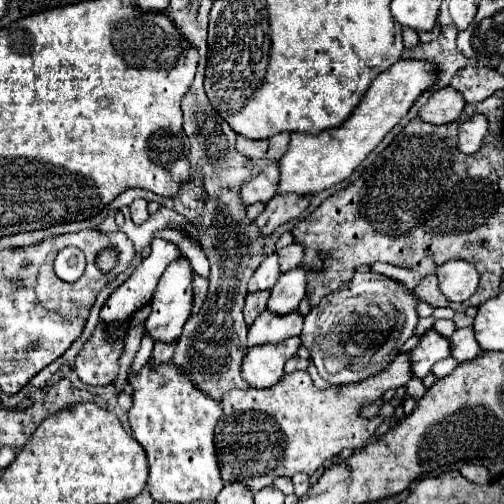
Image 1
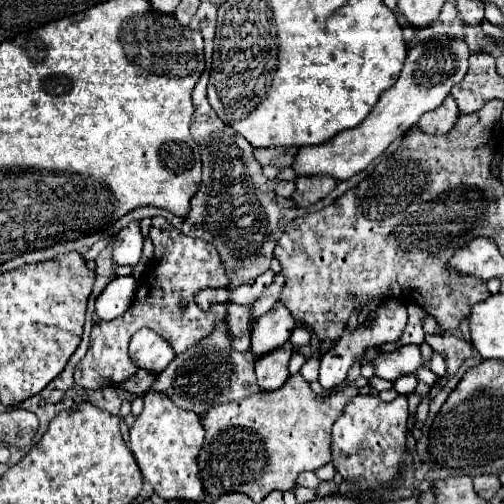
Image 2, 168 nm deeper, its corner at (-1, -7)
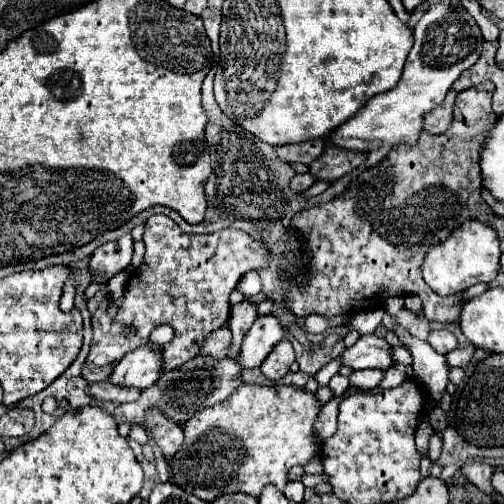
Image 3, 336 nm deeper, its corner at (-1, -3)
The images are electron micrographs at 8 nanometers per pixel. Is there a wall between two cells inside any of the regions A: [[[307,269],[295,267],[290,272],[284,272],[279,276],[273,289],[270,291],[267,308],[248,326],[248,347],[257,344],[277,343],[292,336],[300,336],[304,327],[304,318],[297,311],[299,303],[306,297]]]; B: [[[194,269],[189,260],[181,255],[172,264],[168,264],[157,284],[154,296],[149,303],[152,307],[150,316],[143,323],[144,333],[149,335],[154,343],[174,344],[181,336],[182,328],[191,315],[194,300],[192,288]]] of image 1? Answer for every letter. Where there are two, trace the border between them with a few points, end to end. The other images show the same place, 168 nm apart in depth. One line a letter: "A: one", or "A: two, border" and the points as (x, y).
A: two, border (266, 310), (277, 315), (296, 311)
B: one

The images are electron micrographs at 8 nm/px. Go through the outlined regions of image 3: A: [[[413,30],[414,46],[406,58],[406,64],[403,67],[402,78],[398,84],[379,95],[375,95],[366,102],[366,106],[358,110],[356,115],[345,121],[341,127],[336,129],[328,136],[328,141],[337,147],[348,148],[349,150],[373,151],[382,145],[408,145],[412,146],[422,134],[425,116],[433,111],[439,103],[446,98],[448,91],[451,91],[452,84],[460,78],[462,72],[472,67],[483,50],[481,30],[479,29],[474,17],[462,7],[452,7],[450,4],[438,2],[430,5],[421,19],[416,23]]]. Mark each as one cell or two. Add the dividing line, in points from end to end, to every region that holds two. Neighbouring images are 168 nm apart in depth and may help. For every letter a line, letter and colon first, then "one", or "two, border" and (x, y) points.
A: one

